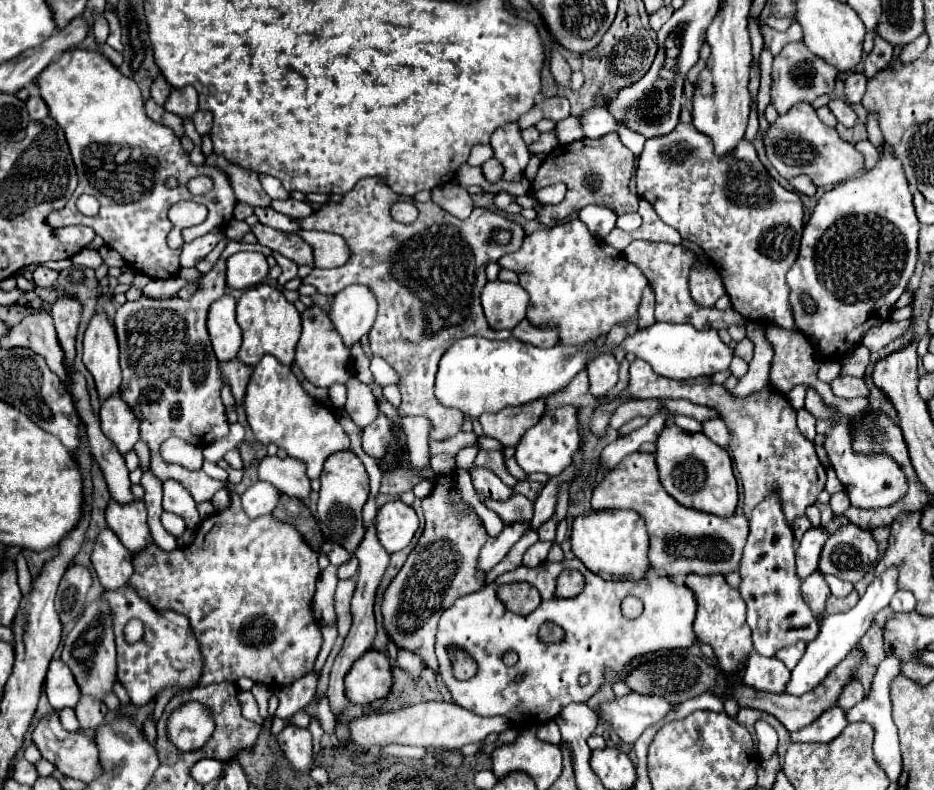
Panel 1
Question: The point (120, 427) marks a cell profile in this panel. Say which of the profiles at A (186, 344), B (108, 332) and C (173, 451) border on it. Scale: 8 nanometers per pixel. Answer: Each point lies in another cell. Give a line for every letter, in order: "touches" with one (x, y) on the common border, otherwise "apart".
A: touches (132, 413)
B: touches (109, 396)
C: apart

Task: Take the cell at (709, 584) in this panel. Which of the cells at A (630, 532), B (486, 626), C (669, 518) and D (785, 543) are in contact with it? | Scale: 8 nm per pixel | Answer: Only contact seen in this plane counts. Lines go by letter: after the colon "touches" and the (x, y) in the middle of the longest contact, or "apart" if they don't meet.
A: apart
B: touches (696, 607)
C: touches (703, 574)
D: touches (745, 618)

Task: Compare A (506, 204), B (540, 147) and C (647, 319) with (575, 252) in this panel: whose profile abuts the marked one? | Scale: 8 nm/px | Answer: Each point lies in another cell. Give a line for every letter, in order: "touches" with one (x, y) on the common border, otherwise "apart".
A: apart
B: apart
C: touches (640, 300)

